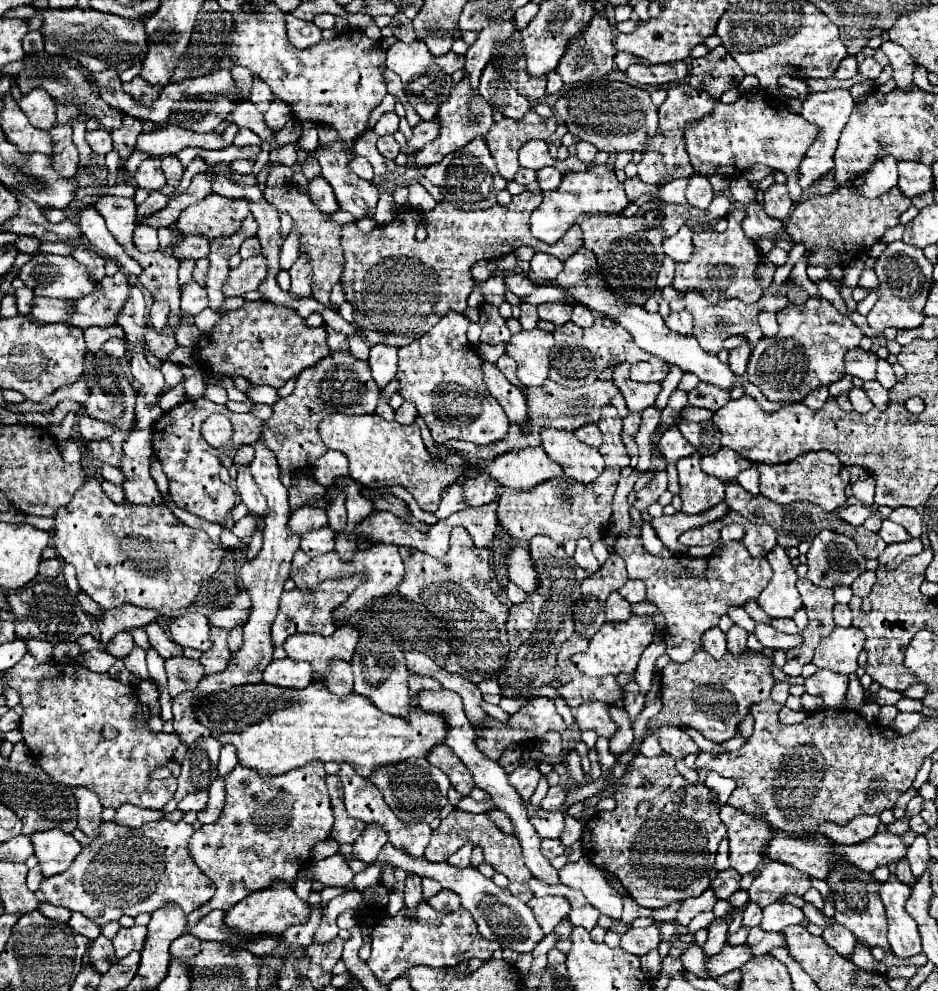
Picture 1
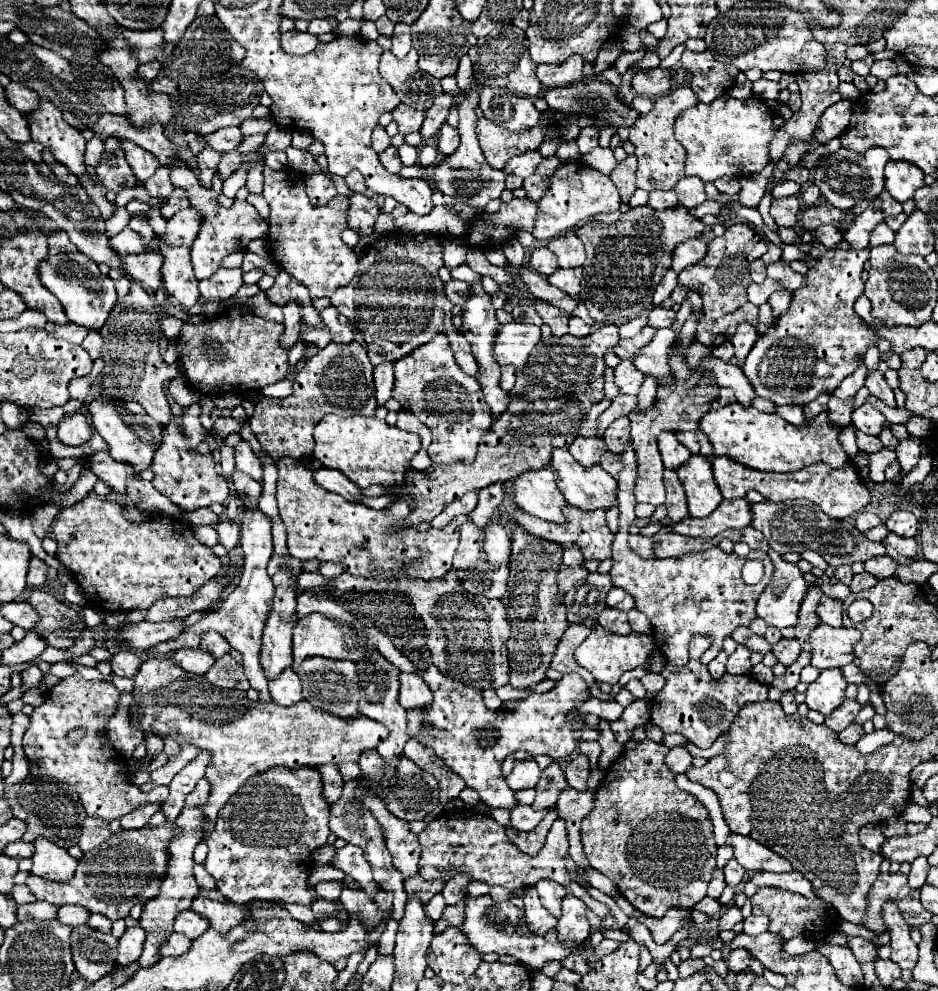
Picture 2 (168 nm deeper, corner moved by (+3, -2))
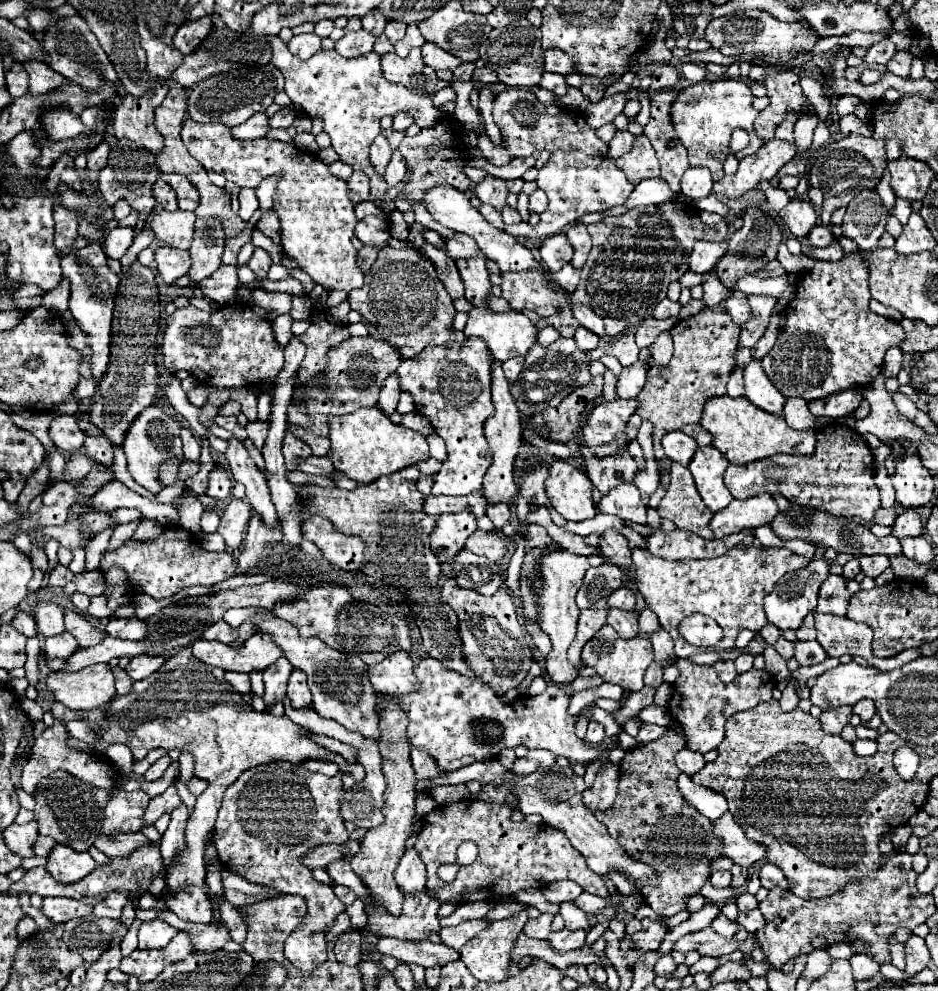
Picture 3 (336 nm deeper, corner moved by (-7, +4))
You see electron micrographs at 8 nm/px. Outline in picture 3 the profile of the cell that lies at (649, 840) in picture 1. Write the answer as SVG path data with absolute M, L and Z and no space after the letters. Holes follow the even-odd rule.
M675 724L669 726L669 732L663 738L649 744L639 744L633 750L625 752L625 758L619 764L621 776L619 776L617 798L611 810L595 812L595 818L599 818L599 822L607 826L611 836L623 846L623 850L627 850L627 854L631 854L631 858L635 858L637 862L647 862L649 866L655 866L655 870L659 870L659 886L643 886L643 898L645 904L649 904L663 918L675 916L677 912L685 910L683 902L687 902L687 898L701 892L701 888L711 876L713 860L721 858L723 852L723 842L719 842L719 836L715 836L713 832L713 820L705 818L679 794L677 778L681 770L675 766L673 756L677 750L685 746L685 740L673 728Z

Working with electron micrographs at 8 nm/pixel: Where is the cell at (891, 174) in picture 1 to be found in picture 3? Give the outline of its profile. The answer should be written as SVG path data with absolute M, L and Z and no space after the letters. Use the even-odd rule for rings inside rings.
M849 136L839 142L823 146L815 154L815 162L811 166L811 186L821 188L825 202L823 202L823 214L821 222L829 226L829 216L833 208L847 206L859 190L875 190L879 184L883 172L887 168L887 152L885 152L885 142L875 140L875 138L865 138L865 136Z

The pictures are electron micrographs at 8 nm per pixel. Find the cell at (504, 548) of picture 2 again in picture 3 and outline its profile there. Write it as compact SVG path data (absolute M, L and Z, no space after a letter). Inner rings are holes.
M507 504L487 506L487 516L491 518L491 522L493 522L493 526L495 526L497 530L501 530L501 528L509 522L509 514L511 514L511 510L509 510Z

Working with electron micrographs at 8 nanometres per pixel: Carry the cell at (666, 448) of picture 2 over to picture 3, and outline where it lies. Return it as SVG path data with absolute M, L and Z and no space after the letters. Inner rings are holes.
M671 432L663 436L663 448L667 458L671 458L673 462L679 462L681 466L689 466L697 450L697 442L683 432Z

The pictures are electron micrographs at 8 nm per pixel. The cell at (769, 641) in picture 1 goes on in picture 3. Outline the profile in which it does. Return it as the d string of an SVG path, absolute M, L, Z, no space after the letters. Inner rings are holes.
M797 640L795 642L795 660L801 664L801 666L813 666L813 664L819 664L827 658L825 650L821 648L819 642L801 642Z

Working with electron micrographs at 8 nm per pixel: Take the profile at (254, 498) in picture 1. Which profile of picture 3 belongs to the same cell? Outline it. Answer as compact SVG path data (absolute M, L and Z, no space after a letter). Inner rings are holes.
M249 422L247 426L245 426L245 430L247 430L247 436L251 438L251 442L255 444L255 448L257 450L261 450L263 446L265 446L265 438L267 438L267 430L269 430L269 426L267 426L267 422Z

